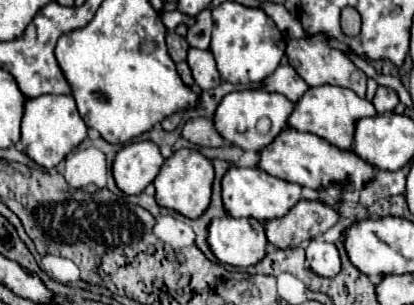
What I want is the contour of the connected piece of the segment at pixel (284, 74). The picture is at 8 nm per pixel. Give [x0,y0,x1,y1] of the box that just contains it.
[263,65,309,103]

